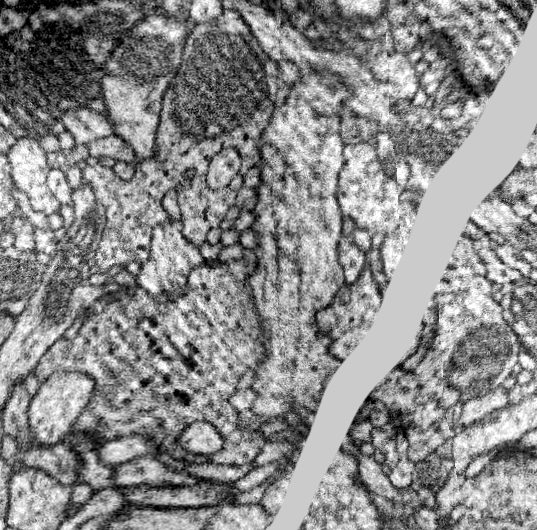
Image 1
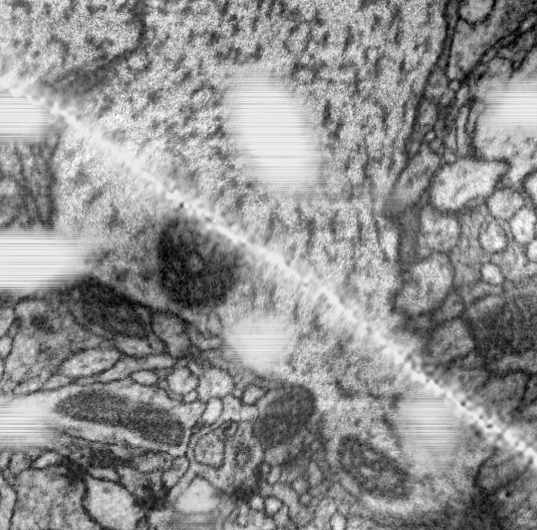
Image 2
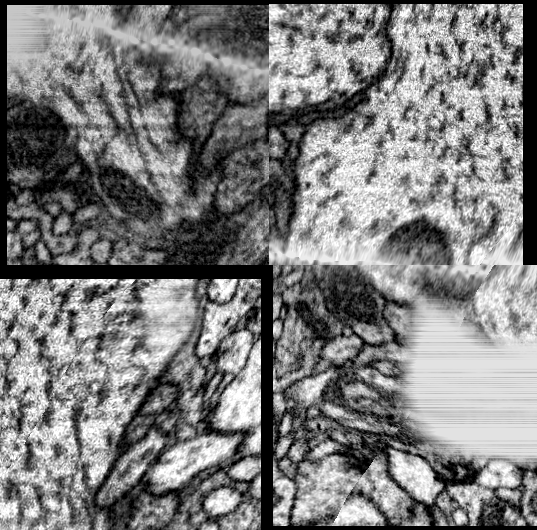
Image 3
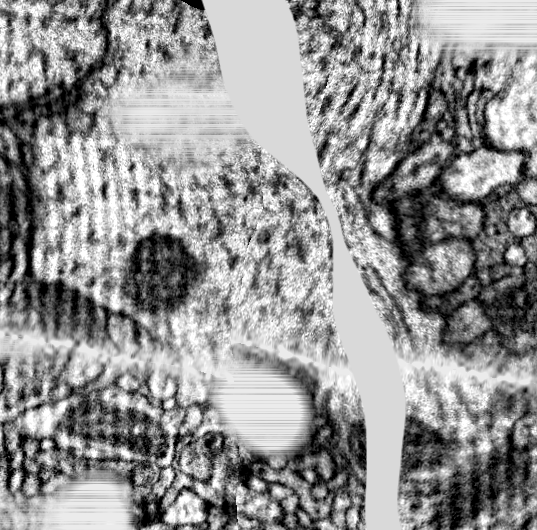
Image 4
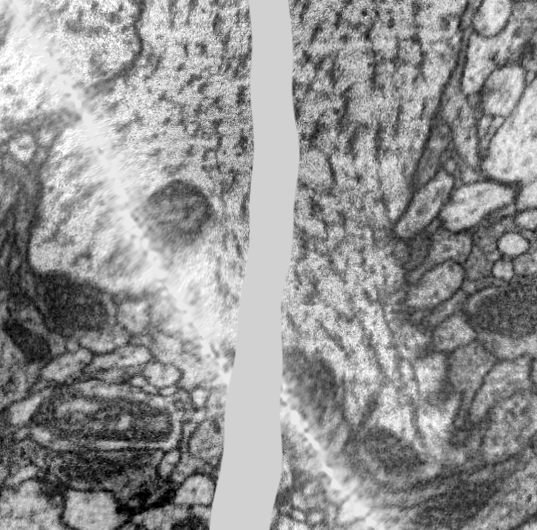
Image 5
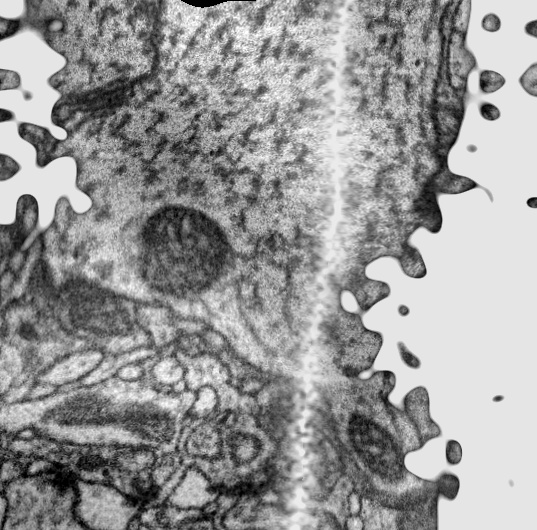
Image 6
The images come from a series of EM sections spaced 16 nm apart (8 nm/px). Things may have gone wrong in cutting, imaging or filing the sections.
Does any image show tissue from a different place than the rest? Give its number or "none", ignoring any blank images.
1

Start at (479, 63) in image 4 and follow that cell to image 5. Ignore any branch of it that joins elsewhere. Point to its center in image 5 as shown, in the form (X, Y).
(505, 88)

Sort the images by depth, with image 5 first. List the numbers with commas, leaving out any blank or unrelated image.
5, 3, 4, 2, 6

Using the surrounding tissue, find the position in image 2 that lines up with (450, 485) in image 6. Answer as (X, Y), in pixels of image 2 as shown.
(483, 509)

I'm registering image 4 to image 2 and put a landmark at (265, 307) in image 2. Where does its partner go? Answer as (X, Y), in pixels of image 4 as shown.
(219, 323)

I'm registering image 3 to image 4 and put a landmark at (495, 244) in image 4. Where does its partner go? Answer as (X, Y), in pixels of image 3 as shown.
(186, 527)

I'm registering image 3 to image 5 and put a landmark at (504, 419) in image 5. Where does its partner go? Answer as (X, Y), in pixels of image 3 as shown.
(234, 172)

